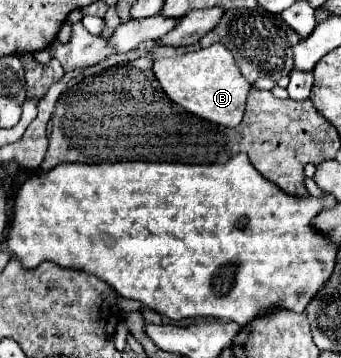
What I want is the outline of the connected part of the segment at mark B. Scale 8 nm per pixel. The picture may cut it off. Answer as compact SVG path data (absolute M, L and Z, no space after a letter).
M213 43L207 49L189 51L171 59L157 59L153 63L153 71L169 99L189 113L223 127L237 127L241 123L251 85L241 75L229 49L221 43Z

